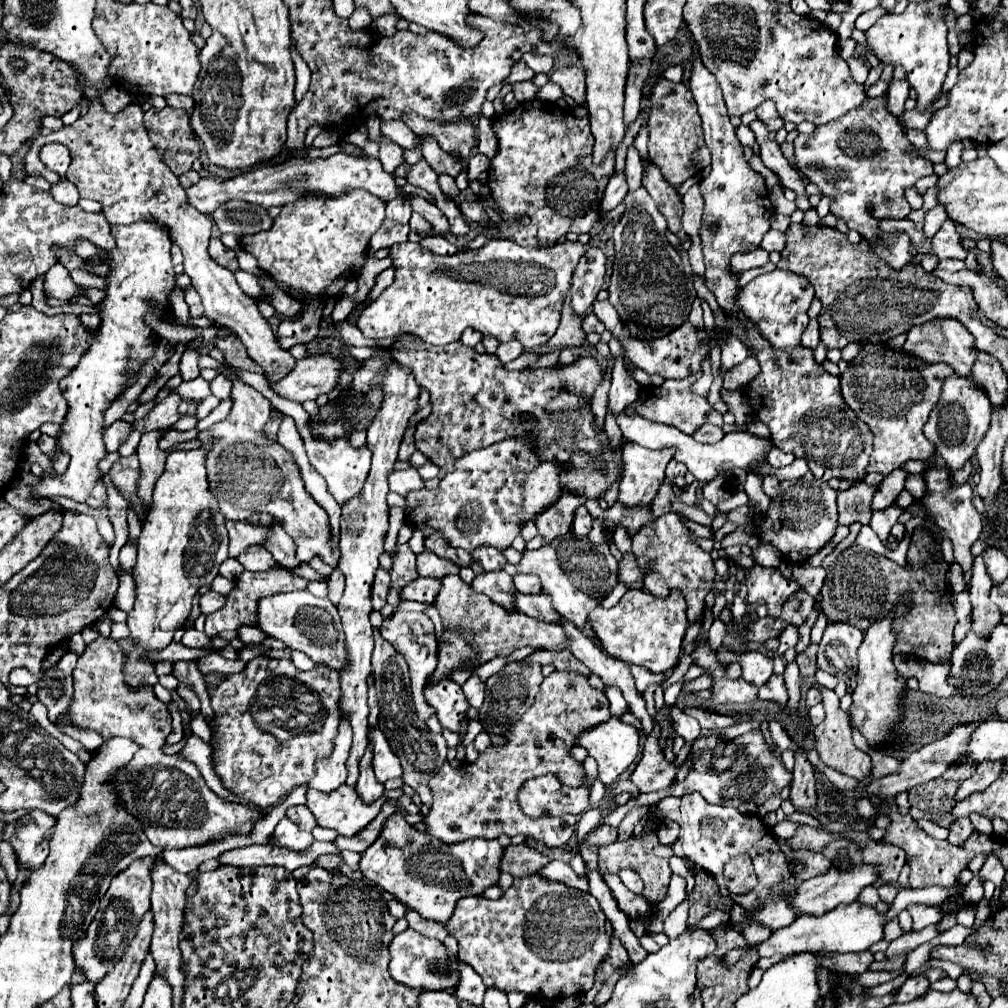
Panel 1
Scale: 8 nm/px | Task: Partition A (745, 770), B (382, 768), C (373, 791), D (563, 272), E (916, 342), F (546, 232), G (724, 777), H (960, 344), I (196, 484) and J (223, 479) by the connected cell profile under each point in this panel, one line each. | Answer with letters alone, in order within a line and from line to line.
A G
B
C
D
E H
F
I
J

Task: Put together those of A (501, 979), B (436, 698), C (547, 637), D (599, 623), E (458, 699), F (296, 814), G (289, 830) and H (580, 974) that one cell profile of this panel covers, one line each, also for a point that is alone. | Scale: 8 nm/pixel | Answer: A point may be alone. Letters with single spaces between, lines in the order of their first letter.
A H
B E
C
D
F
G

